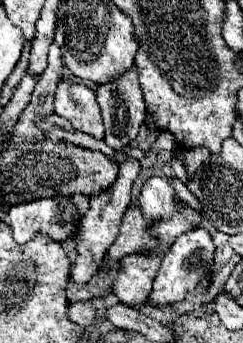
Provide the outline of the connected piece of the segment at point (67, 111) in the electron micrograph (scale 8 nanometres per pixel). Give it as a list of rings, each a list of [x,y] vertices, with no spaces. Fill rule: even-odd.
[[[61,81],[55,93],[55,113],[69,119],[69,123],[83,133],[103,135],[101,109],[95,99],[95,91],[85,85]]]

